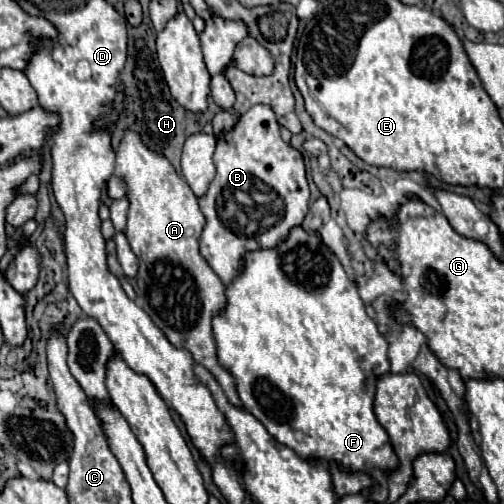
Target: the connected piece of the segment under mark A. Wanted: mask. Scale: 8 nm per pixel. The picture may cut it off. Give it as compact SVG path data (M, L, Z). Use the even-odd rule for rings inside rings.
M131 131L125 133L125 137L119 145L115 173L119 177L123 177L129 187L127 199L131 201L131 207L127 213L125 235L129 239L133 253L139 259L137 305L147 311L151 321L167 335L167 339L173 347L181 347L181 349L191 351L193 359L199 365L207 367L207 371L211 371L211 375L215 375L217 383L223 387L223 393L227 395L227 399L231 399L231 403L235 403L235 407L243 407L243 403L237 395L235 377L231 375L229 369L225 369L219 363L217 351L215 351L215 339L211 335L211 315L215 315L215 311L223 311L223 303L227 303L227 297L223 295L225 285L221 283L219 275L215 275L215 271L211 271L211 267L207 267L207 261L203 259L203 255L199 255L199 235L203 231L205 219L203 219L203 213L199 211L197 197L189 189L187 181L175 173L173 165L165 157L149 151L141 143L139 135L131 133Z

